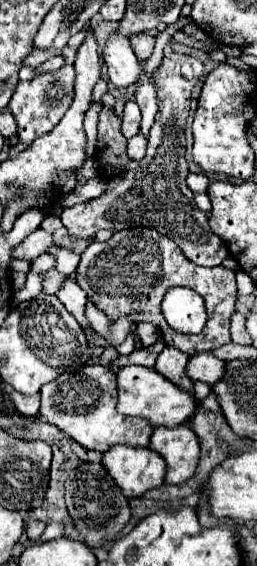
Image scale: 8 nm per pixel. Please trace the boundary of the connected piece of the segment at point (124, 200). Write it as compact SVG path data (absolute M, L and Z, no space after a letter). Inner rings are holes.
M165 47L165 57L159 69L155 71L153 83L157 89L157 117L151 127L147 155L141 159L139 167L127 171L119 177L113 177L107 183L107 189L101 197L79 203L75 207L63 209L59 215L61 223L69 229L71 239L87 241L95 237L99 229L121 231L129 227L151 227L161 235L171 237L193 263L203 267L217 267L223 259L229 257L225 243L209 227L191 227L187 229L187 219L207 219L207 215L195 205L193 191L187 187L187 161L185 161L185 125L191 101L191 89L197 79L203 75L201 61L179 55Z

